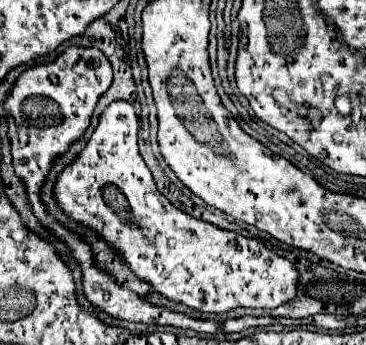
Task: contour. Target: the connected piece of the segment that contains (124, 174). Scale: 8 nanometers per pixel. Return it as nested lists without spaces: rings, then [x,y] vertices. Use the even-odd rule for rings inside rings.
[[[114,102],[102,114],[98,128],[94,130],[90,142],[76,158],[76,162],[58,176],[54,194],[60,208],[72,216],[76,222],[92,228],[100,234],[114,250],[122,254],[124,264],[144,282],[148,282],[154,290],[164,294],[168,300],[182,302],[190,308],[202,312],[228,312],[238,306],[242,308],[276,308],[284,302],[290,302],[296,296],[296,282],[298,270],[286,258],[278,256],[276,252],[268,250],[262,242],[244,238],[236,232],[220,230],[210,222],[192,218],[182,210],[174,208],[158,190],[152,180],[152,174],[138,152],[138,118],[134,114],[132,104],[128,102]],[[114,186],[124,198],[128,208],[114,210],[104,200],[104,188]]]

